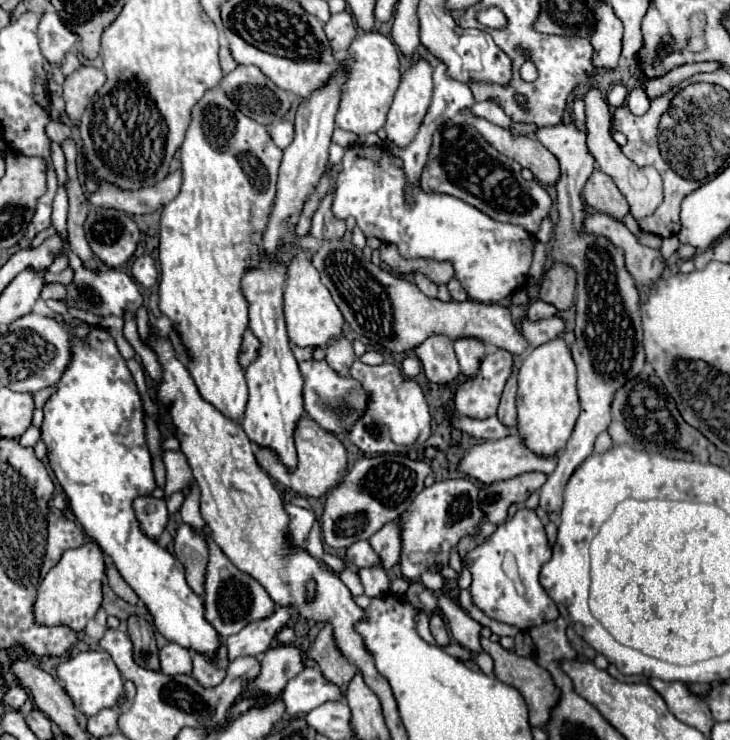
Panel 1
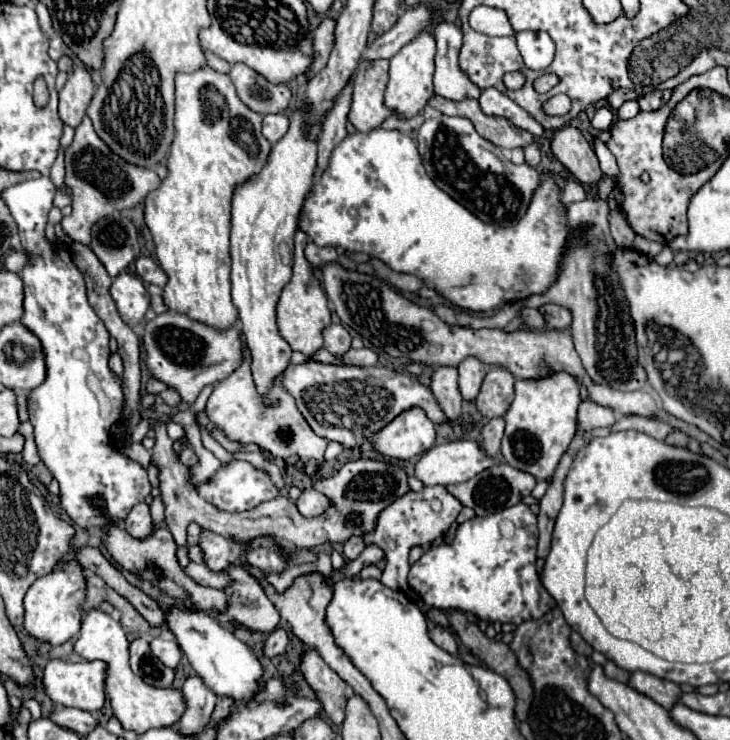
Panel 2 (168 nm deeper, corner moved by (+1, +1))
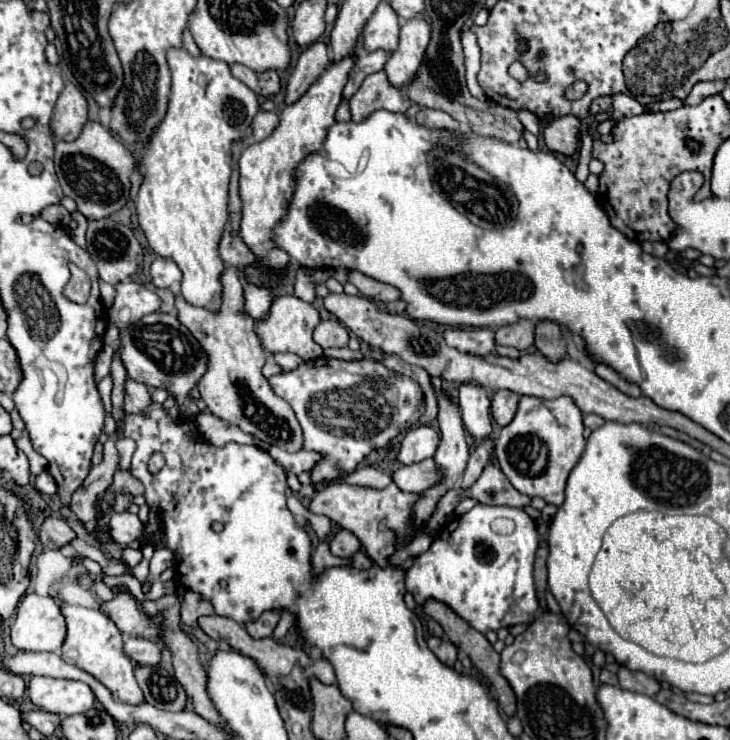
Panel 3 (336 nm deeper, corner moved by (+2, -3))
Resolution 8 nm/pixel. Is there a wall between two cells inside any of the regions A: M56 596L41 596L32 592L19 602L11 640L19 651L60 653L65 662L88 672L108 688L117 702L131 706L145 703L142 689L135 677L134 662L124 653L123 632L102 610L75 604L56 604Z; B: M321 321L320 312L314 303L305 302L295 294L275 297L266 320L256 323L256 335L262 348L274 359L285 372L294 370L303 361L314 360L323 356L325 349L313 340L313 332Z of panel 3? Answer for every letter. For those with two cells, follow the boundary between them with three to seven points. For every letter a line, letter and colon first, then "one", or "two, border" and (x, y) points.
A: two, border (61, 605), (61, 613), (65, 618), (66, 635), (61, 643), (60, 652)
B: two, border (270, 356), (278, 352), (291, 352), (295, 353), (302, 361)

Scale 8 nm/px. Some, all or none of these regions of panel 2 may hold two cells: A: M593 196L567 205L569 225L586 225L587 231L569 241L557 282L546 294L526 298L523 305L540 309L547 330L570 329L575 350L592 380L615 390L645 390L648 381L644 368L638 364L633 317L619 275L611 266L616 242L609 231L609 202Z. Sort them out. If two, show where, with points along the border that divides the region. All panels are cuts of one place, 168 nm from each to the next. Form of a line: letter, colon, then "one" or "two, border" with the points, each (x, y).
A: two, border (540, 309), (546, 303), (555, 303), (564, 307), (571, 316), (570, 328)

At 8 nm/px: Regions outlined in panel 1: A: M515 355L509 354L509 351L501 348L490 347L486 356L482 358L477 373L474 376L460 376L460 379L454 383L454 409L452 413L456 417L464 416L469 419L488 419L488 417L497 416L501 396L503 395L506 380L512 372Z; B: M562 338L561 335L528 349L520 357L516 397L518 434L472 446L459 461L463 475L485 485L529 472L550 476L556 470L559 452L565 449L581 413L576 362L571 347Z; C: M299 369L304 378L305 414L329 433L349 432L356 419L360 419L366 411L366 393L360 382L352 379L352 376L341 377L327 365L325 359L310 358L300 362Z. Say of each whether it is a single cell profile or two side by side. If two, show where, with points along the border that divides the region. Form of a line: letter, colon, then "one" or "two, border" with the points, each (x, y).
A: one
B: two, border (517, 435), (523, 440), (527, 448), (534, 453), (552, 454), (558, 452)
C: one

